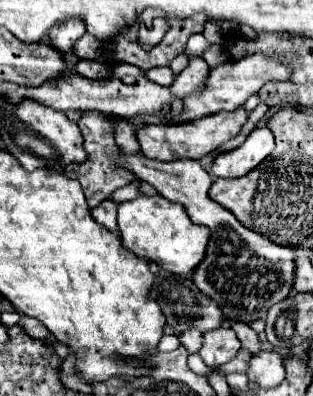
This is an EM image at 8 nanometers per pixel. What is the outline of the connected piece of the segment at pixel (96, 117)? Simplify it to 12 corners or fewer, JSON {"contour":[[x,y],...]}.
{"contour":[[100,111],[78,121],[88,161],[70,165],[90,207],[136,177],[112,163],[114,127]]}

